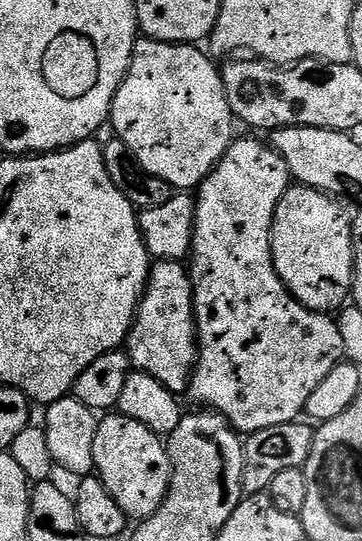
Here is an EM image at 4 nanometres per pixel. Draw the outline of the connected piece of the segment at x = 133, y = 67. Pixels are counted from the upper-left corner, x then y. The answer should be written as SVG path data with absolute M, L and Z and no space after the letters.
M142 37L133 45L131 64L113 101L112 133L131 148L141 167L167 180L177 192L196 191L203 179L217 167L235 137L235 119L227 104L218 63L213 63L214 59L202 50L193 44L157 42Z

